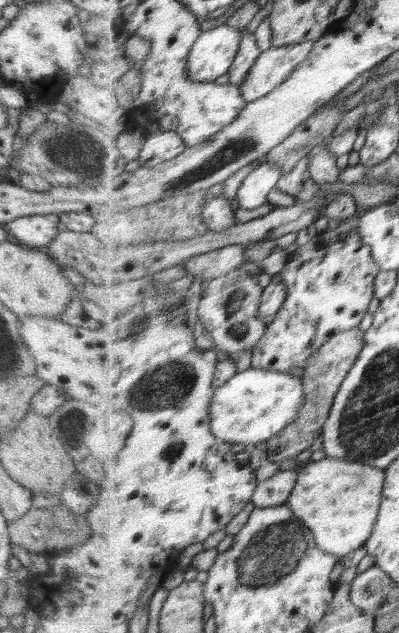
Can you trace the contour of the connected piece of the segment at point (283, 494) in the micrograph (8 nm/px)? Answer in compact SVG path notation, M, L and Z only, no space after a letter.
M297 470L280 471L271 479L260 482L254 496L254 504L259 508L281 506L290 499L299 481Z

